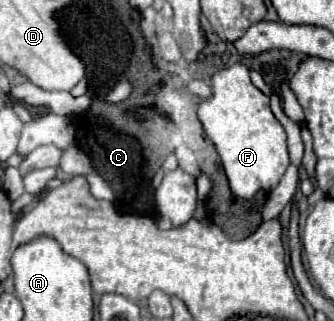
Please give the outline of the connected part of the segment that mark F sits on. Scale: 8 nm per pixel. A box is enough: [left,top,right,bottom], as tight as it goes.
[198,63,290,199]

